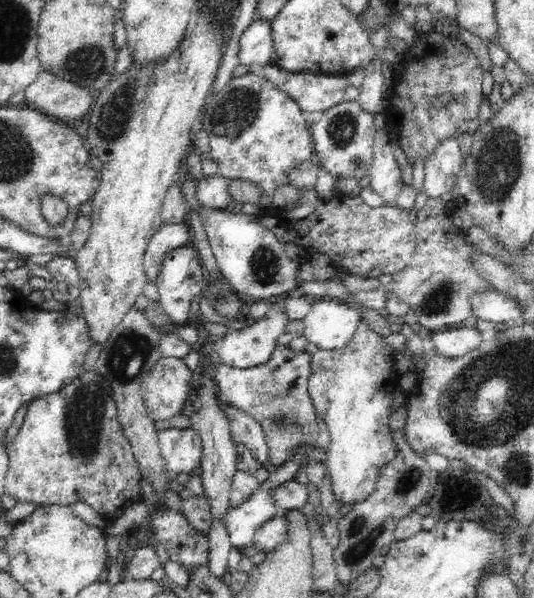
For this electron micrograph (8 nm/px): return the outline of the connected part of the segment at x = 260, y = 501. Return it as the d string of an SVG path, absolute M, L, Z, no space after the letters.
M300 444L295 449L296 453L292 455L292 459L290 459L284 467L280 467L274 472L270 472L268 479L263 481L259 485L259 488L246 501L244 501L242 505L238 505L238 507L230 507L230 509L228 509L228 513L224 515L224 519L233 547L244 549L245 546L252 545L258 528L265 521L268 521L268 519L272 519L272 517L276 517L276 515L281 513L278 506L276 506L276 502L274 502L274 498L272 498L272 491L274 491L280 483L290 481L295 478L297 470L301 467L302 459L307 457L307 450L308 449L306 449L304 444Z

